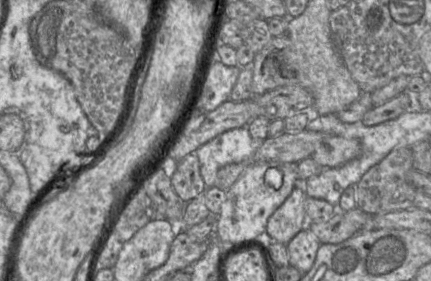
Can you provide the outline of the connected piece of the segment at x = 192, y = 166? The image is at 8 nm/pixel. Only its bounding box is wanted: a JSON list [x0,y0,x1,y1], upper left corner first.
[169,153,206,203]

